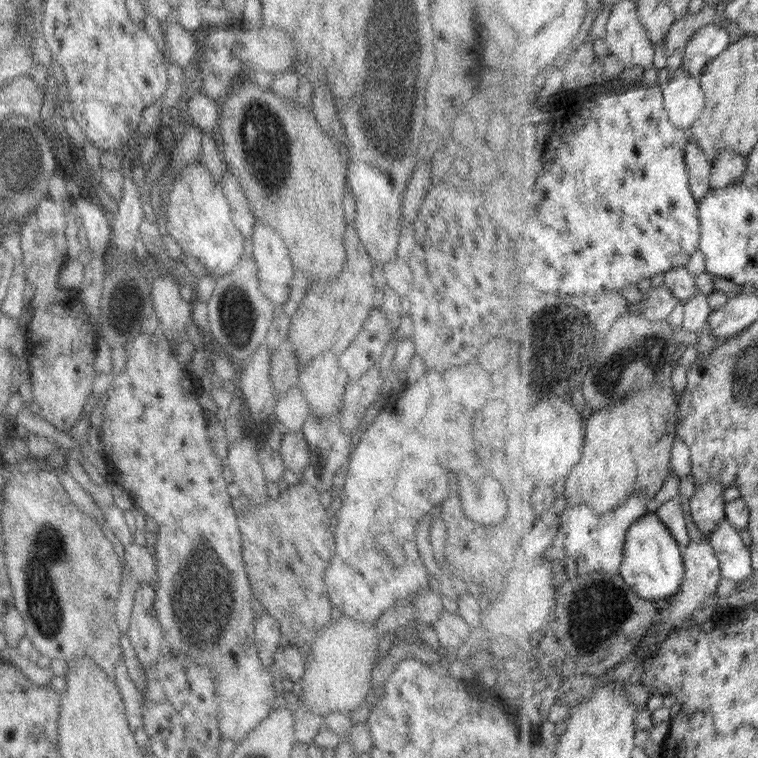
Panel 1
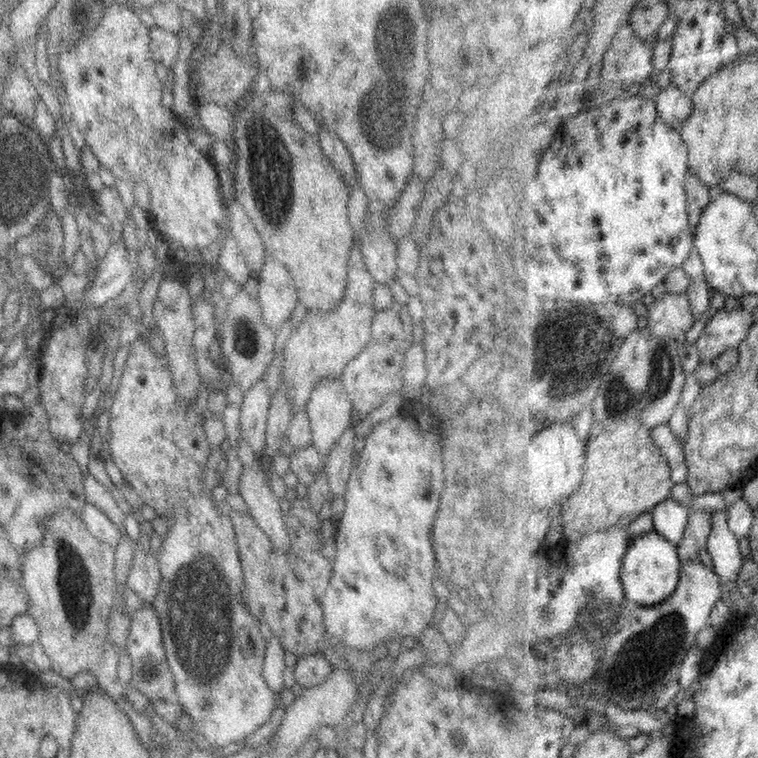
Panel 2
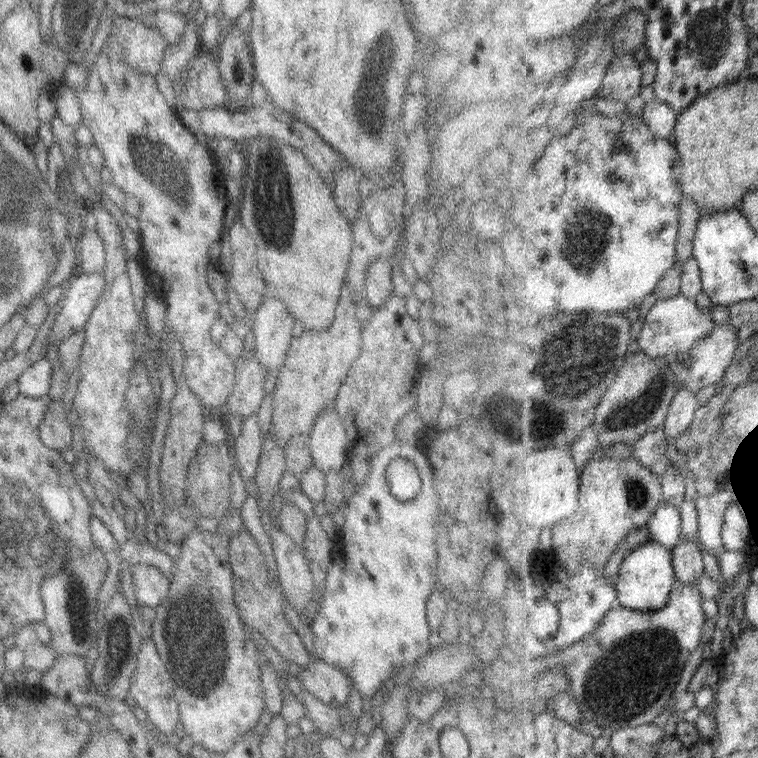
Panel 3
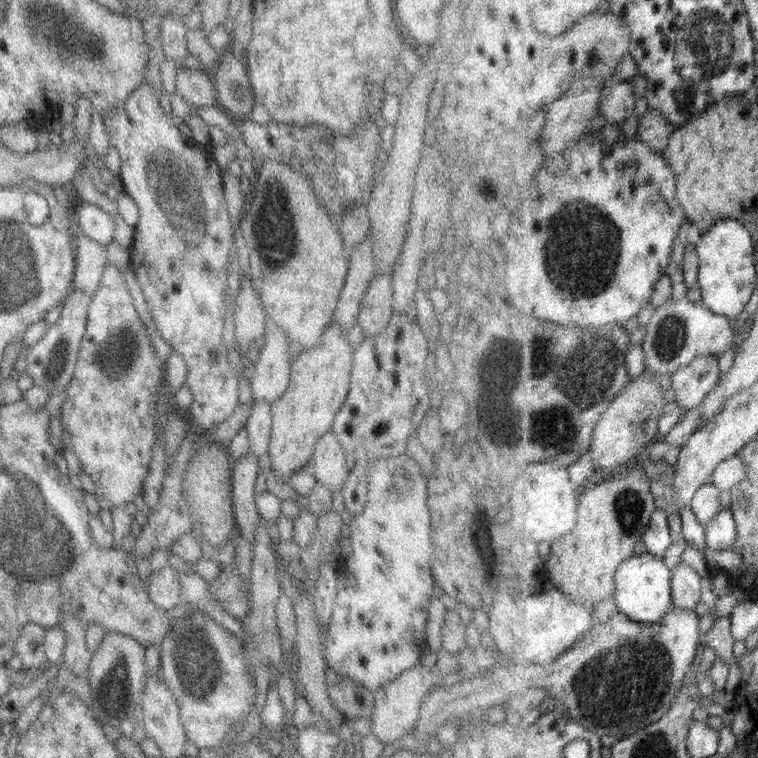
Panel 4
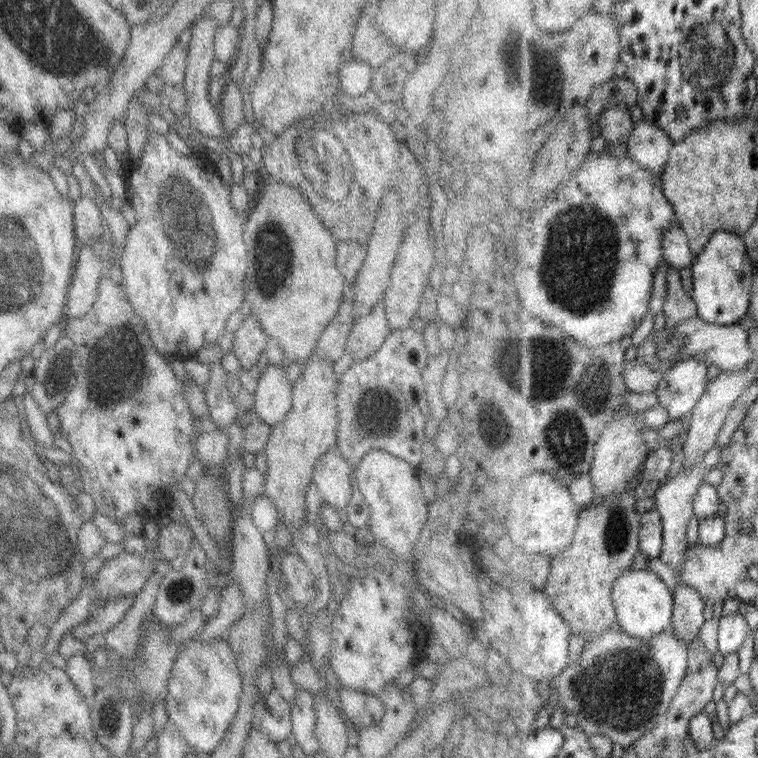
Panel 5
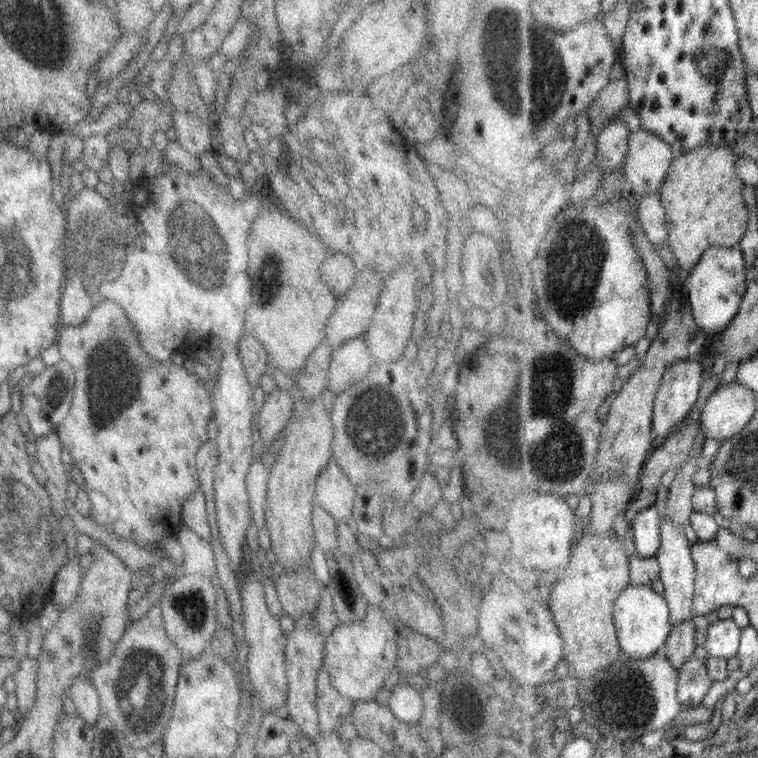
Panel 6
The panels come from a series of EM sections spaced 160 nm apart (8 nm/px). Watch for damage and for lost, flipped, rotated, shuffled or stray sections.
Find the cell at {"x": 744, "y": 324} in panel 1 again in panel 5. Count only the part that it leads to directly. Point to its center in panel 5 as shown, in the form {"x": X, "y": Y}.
{"x": 683, "y": 387}

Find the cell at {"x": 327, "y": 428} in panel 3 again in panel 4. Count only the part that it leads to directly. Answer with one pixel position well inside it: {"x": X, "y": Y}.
{"x": 328, "y": 463}

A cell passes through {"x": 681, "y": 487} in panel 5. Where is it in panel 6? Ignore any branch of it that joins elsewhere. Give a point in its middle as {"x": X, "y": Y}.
{"x": 679, "y": 571}

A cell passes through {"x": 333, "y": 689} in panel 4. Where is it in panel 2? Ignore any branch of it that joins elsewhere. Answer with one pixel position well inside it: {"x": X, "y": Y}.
{"x": 311, "y": 671}

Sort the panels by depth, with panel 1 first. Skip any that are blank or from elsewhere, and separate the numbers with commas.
1, 2, 3, 4, 5, 6

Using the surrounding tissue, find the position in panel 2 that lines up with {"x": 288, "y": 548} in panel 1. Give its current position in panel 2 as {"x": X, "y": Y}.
{"x": 291, "y": 548}

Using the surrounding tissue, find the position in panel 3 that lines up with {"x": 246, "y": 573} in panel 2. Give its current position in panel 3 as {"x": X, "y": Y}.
{"x": 243, "y": 573}

